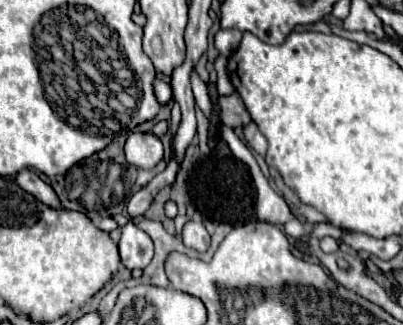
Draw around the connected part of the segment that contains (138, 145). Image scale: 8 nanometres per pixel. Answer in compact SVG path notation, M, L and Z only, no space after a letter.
M158 121L150 133L128 135L124 143L124 157L128 165L136 169L154 169L164 157L164 147L160 137L168 131L166 121Z

